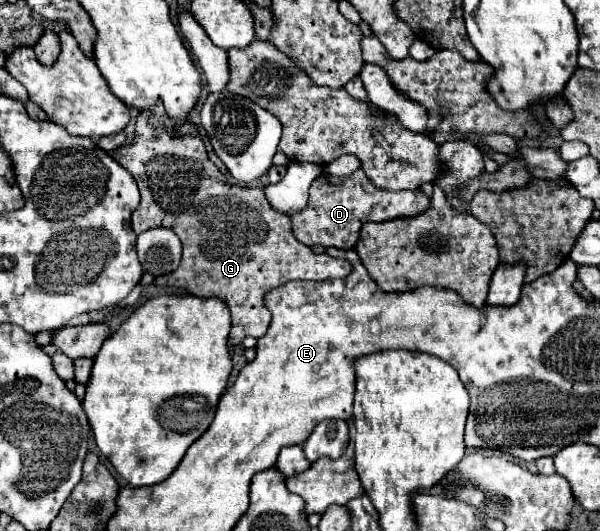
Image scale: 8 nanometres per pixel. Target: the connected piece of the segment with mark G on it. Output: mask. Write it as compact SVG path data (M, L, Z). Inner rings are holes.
M157 104L151 112L145 110L137 116L135 138L129 146L113 150L111 156L131 172L139 190L141 202L131 216L131 228L135 234L141 234L149 228L171 228L183 242L183 260L181 266L169 276L159 276L157 284L185 288L201 298L219 298L227 304L231 312L231 332L229 344L237 346L245 336L261 338L267 332L271 322L271 312L263 304L263 296L273 286L285 284L289 280L329 280L329 278L345 278L351 272L351 264L347 260L331 258L327 254L315 254L309 246L297 242L291 230L291 218L273 210L259 188L231 186L225 182L225 176L219 168L207 158L205 144L199 136L199 130L185 122L177 132L171 126L165 108Z

